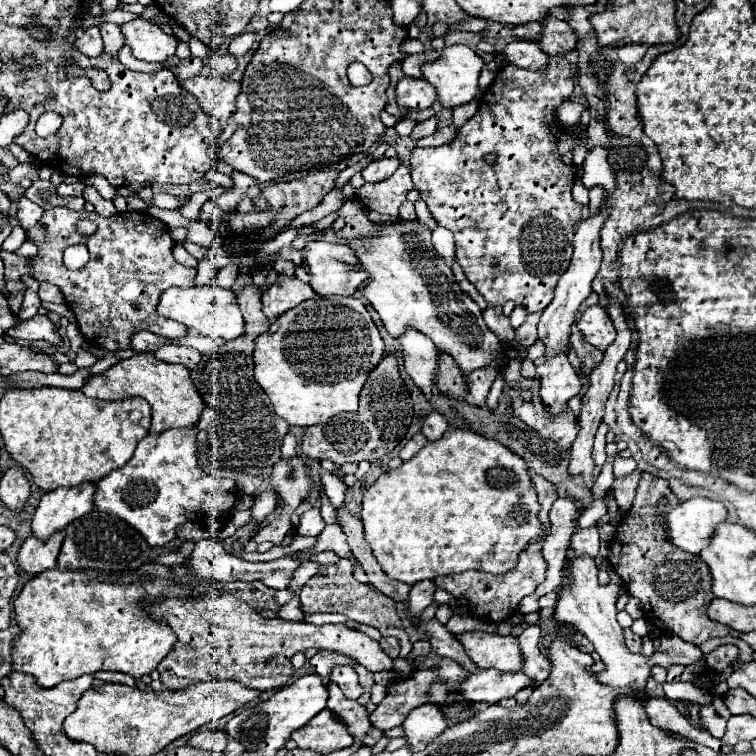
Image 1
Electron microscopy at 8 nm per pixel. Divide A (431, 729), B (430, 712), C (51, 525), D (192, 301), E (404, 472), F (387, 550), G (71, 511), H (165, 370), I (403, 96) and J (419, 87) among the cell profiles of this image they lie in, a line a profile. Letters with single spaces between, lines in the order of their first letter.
A B
C G
D
E F
H
I J

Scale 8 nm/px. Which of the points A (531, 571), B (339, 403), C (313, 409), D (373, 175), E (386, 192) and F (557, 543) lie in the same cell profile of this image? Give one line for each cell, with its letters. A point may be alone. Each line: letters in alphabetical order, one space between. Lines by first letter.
A
B C
D
E
F

